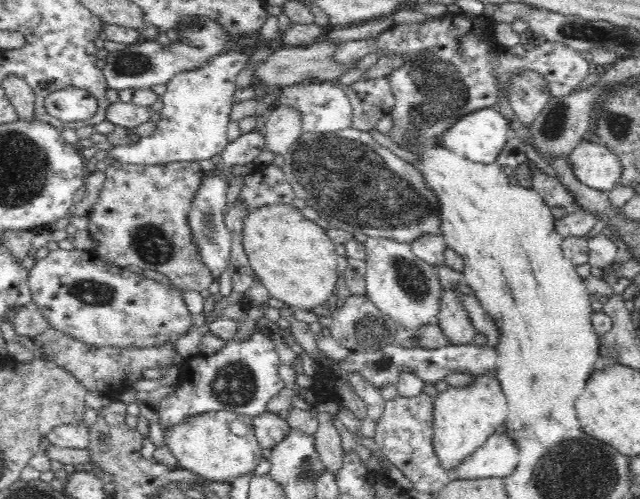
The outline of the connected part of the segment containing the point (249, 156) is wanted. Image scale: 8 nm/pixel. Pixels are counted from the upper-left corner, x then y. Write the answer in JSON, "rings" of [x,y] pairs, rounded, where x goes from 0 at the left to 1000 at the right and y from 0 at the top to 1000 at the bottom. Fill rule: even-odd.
{"rings":[[[398,261],[377,267],[367,283],[358,285],[336,319],[339,345],[344,351],[363,351],[364,335],[386,333],[389,325],[397,325],[414,293],[414,273],[409,267]]]}

